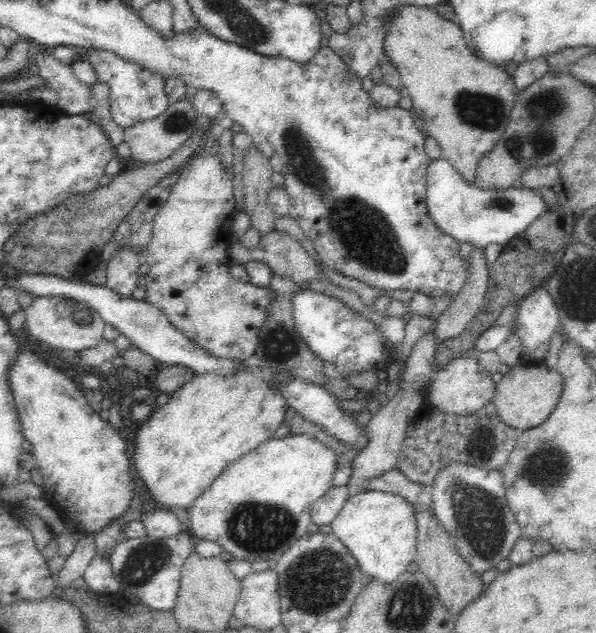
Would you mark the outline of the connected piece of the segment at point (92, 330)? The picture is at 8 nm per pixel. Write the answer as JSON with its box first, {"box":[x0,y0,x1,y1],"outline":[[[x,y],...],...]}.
{"box":[25,296,105,352],"outline":[[[42,296],[35,298],[31,306],[25,310],[27,319],[25,320],[28,334],[34,336],[42,342],[46,342],[49,347],[62,348],[78,352],[95,344],[102,339],[105,322],[102,317],[96,312],[92,312],[91,322],[86,325],[81,325],[74,322],[72,311],[74,304],[64,298],[56,298],[54,296]]]}

